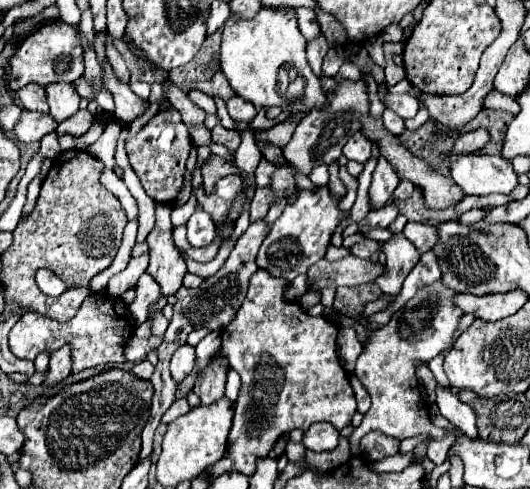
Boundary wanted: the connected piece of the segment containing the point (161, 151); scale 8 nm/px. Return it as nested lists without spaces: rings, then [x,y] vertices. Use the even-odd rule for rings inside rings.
[[[175,108],[159,110],[141,128],[141,132],[137,136],[127,140],[127,154],[129,154],[131,168],[139,176],[145,192],[153,200],[165,202],[165,204],[175,202],[175,198],[183,186],[183,170],[185,170],[189,150],[191,150],[191,136]]]

